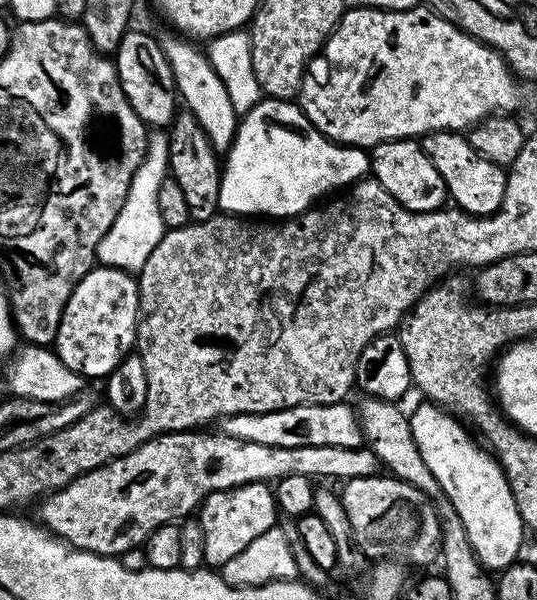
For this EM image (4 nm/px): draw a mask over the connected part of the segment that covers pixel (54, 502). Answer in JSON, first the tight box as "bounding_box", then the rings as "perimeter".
{"bounding_box":[38,431,381,557],"perimeter":[[[211,431],[160,433],[144,441],[131,453],[73,479],[58,493],[47,494],[38,506],[38,520],[75,549],[115,557],[140,548],[157,527],[190,518],[203,500],[219,489],[241,487],[250,481],[276,483],[289,475],[373,477],[381,469],[375,452],[366,447],[265,447],[265,443],[233,439],[222,431],[207,432]]]}

